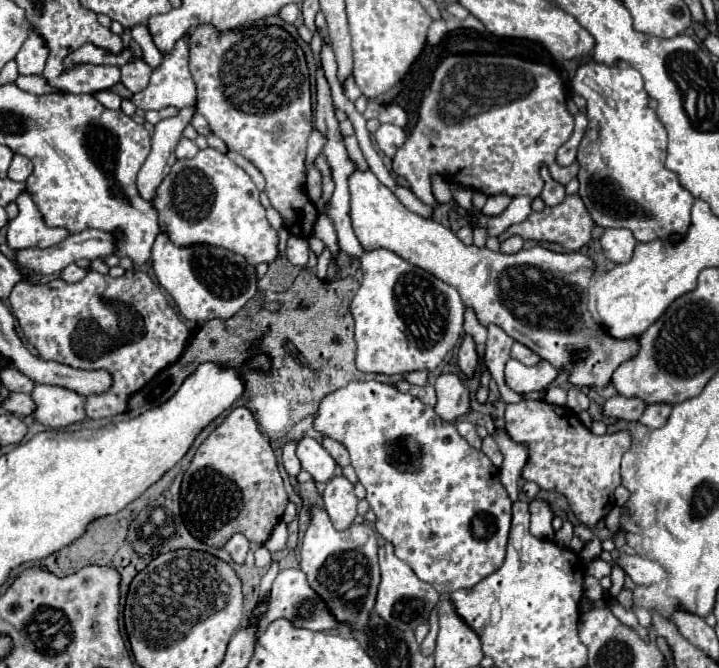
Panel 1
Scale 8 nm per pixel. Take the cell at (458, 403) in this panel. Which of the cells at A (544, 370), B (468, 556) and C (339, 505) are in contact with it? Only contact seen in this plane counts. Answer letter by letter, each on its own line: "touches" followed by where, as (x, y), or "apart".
A: apart
B: touches (441, 417)
C: apart

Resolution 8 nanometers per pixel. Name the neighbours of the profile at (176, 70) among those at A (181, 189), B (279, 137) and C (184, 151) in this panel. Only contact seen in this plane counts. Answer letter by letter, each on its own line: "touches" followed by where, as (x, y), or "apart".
A: apart
B: touches (190, 73)
C: apart

